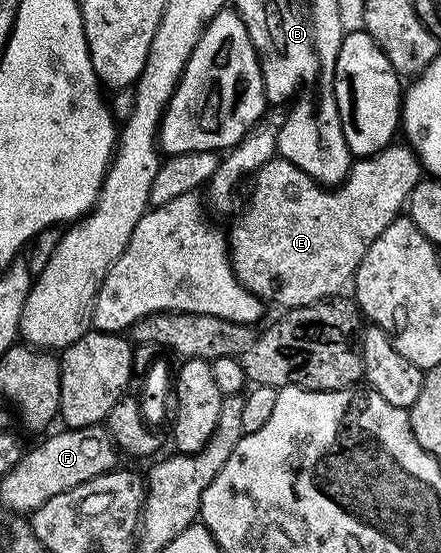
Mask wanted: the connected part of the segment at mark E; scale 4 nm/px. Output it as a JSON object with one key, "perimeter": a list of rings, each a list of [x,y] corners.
{"perimeter":[[[391,143],[371,157],[357,158],[340,185],[320,185],[300,167],[296,167],[281,155],[275,155],[264,167],[253,174],[254,190],[250,193],[250,206],[238,225],[228,233],[230,264],[235,270],[254,269],[253,292],[266,299],[274,289],[274,297],[282,307],[317,305],[351,284],[354,272],[360,267],[360,259],[376,243],[376,235],[388,227],[407,208],[410,192],[423,180],[421,161],[409,144]]]}

